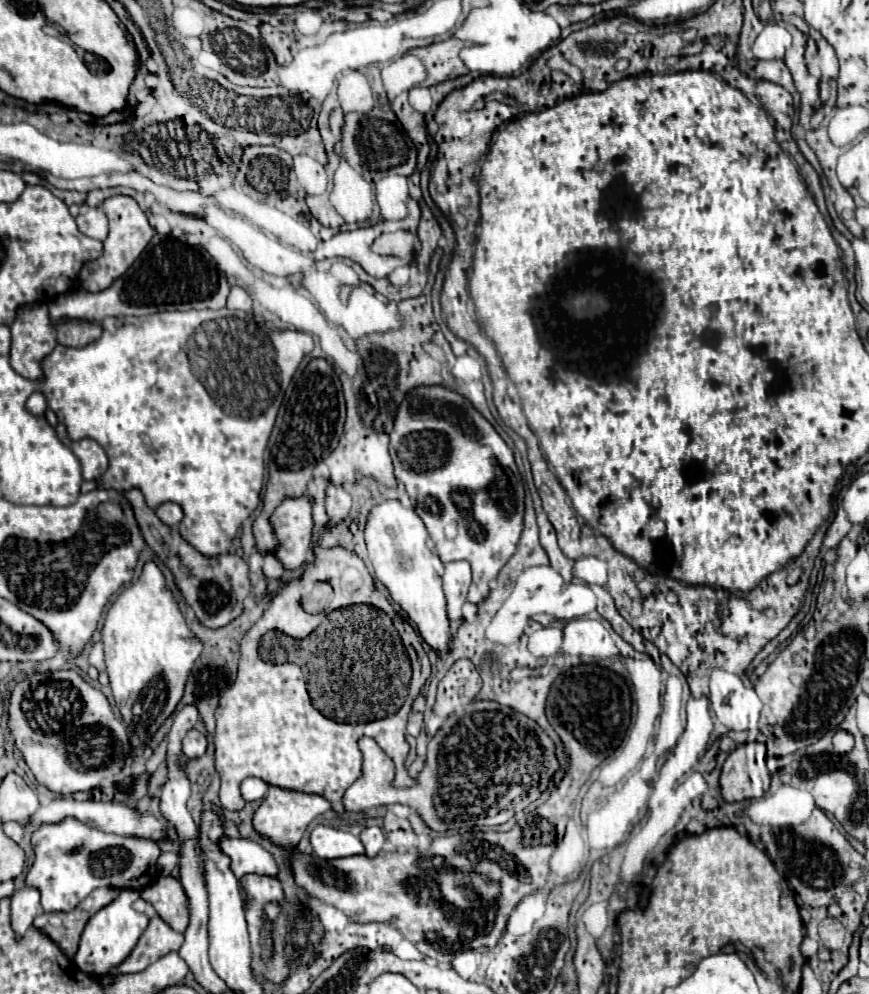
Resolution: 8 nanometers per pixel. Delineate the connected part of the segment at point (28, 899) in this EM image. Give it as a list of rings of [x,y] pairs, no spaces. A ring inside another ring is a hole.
[[[22,888],[12,896],[10,920],[16,940],[20,940],[32,926],[34,916],[40,914],[40,894],[34,888]]]

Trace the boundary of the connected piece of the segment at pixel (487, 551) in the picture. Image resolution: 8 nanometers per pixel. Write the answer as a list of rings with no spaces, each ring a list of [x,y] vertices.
[[[428,386],[414,388],[404,398],[404,404],[400,404],[394,430],[390,434],[390,456],[394,460],[396,480],[406,488],[408,496],[414,498],[416,514],[426,524],[440,560],[468,560],[472,566],[468,600],[474,604],[482,602],[490,592],[490,580],[498,576],[500,568],[516,552],[522,532],[524,486],[512,450],[464,396],[444,386]]]

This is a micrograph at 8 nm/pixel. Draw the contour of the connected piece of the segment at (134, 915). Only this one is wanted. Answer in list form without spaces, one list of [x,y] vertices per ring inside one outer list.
[[[120,890],[120,894],[102,910],[98,910],[86,924],[82,940],[80,940],[80,948],[78,954],[74,956],[76,966],[91,976],[102,976],[110,972],[114,968],[114,964],[120,964],[136,946],[140,934],[146,930],[148,926],[148,916],[140,914],[132,908],[134,900],[140,894],[136,890]]]

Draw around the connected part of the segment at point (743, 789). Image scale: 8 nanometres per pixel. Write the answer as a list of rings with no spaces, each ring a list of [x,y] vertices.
[[[749,742],[738,746],[726,758],[720,774],[720,792],[724,802],[738,802],[764,795],[771,784],[766,762],[760,761],[764,754],[766,761],[767,748],[764,743]]]

